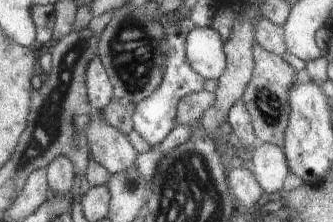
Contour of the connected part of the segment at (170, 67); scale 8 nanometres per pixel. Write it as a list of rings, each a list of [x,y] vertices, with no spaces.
[[[166,23],[164,42],[166,62],[164,64],[162,82],[148,98],[137,103],[136,110],[134,110],[134,114],[132,114],[134,130],[136,130],[151,147],[160,144],[160,142],[170,134],[170,130],[177,125],[176,106],[178,106],[178,102],[180,102],[182,98],[185,98],[186,95],[200,92],[204,88],[204,82],[206,82],[200,74],[194,72],[194,68],[192,68],[192,66],[188,64],[188,60],[186,60],[186,38],[187,34],[182,32],[177,24]]]

